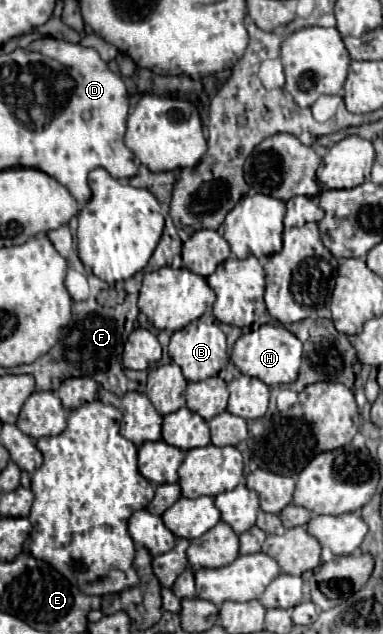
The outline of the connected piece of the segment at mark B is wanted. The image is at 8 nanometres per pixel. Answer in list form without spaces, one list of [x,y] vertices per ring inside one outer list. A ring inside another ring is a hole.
[[[195,320],[195,322],[191,322],[189,326],[177,330],[171,336],[169,356],[183,370],[183,376],[189,382],[199,382],[203,378],[217,376],[219,370],[225,368],[227,362],[229,362],[229,354],[227,346],[225,346],[225,334],[221,332],[221,328],[215,322],[207,324],[203,320]]]

